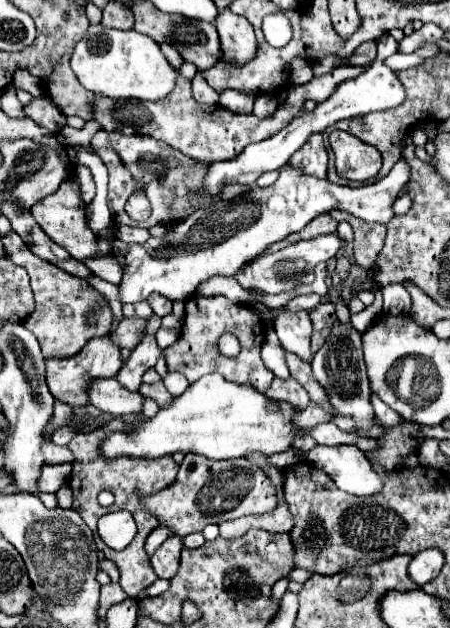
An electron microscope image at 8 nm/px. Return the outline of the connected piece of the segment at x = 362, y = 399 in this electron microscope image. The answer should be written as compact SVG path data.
M335 321L331 325L331 335L325 339L323 347L315 353L313 361L313 377L327 391L331 407L339 417L351 417L355 423L355 433L367 431L375 425L375 411L371 405L371 385L367 379L367 367L363 361L363 341L361 333L351 323Z

